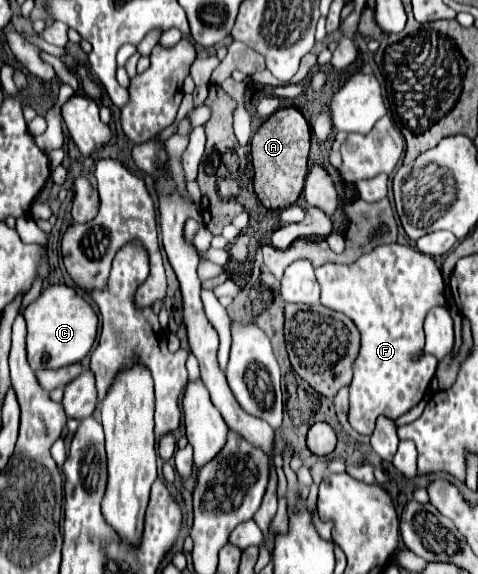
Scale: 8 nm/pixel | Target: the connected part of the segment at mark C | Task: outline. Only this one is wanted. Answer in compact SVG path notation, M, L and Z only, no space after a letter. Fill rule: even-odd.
M49 285L23 311L27 323L27 361L33 371L59 369L79 363L93 347L97 337L97 315L91 305L67 285Z

